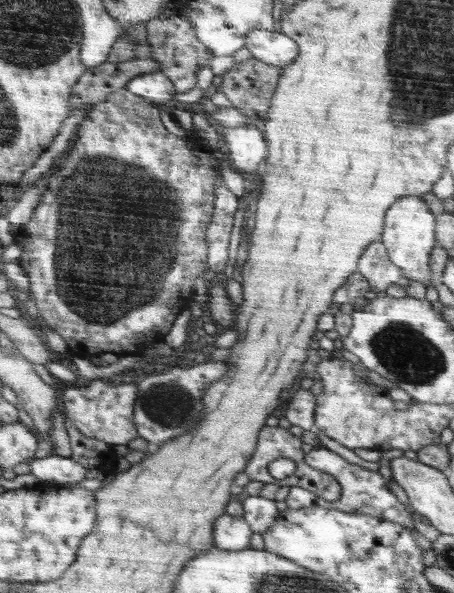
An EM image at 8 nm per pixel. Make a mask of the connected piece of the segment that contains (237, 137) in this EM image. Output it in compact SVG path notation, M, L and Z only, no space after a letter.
M255 124L232 127L211 127L203 134L204 139L217 150L222 151L224 159L236 170L252 172L268 158L267 142L256 130Z

